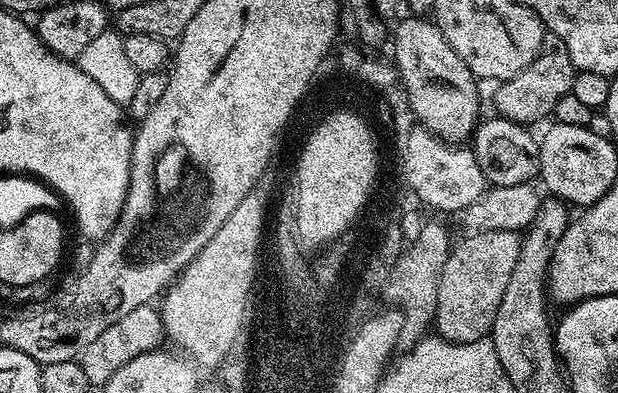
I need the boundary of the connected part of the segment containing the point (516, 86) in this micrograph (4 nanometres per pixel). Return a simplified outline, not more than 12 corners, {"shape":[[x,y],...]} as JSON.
{"shape":[[561,40],[495,89],[510,122],[549,119],[576,71]]}

